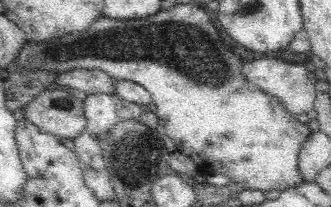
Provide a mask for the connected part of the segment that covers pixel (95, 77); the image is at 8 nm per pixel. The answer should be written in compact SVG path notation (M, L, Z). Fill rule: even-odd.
M78 69L61 72L54 81L84 91L86 94L115 94L116 79L108 76L101 69Z

